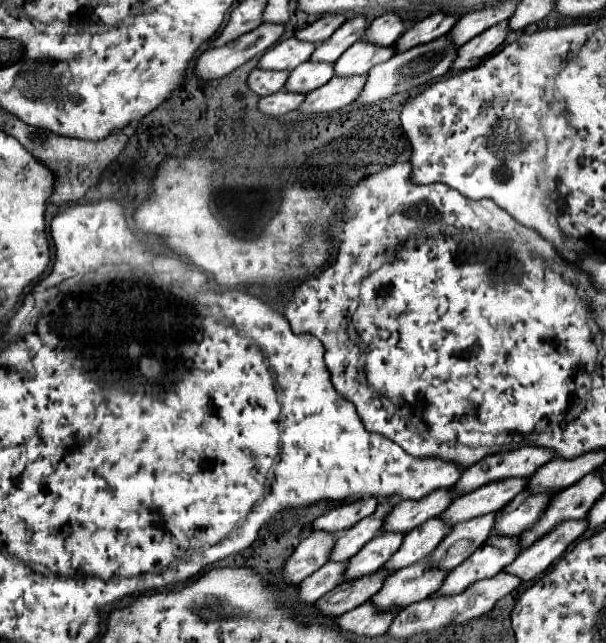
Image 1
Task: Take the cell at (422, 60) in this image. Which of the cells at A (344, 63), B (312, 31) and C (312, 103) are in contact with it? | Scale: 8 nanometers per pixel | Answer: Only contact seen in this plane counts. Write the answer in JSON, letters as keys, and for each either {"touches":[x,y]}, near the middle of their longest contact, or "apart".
{"A":{"touches":[381,62]},"B":"apart","C":{"touches":[361,88]}}

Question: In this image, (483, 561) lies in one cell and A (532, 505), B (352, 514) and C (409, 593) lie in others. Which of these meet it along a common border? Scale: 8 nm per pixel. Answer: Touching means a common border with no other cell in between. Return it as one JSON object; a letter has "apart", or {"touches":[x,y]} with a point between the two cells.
{"A":{"touches":[504,535]},"B":"apart","C":{"touches":[442,584]}}

